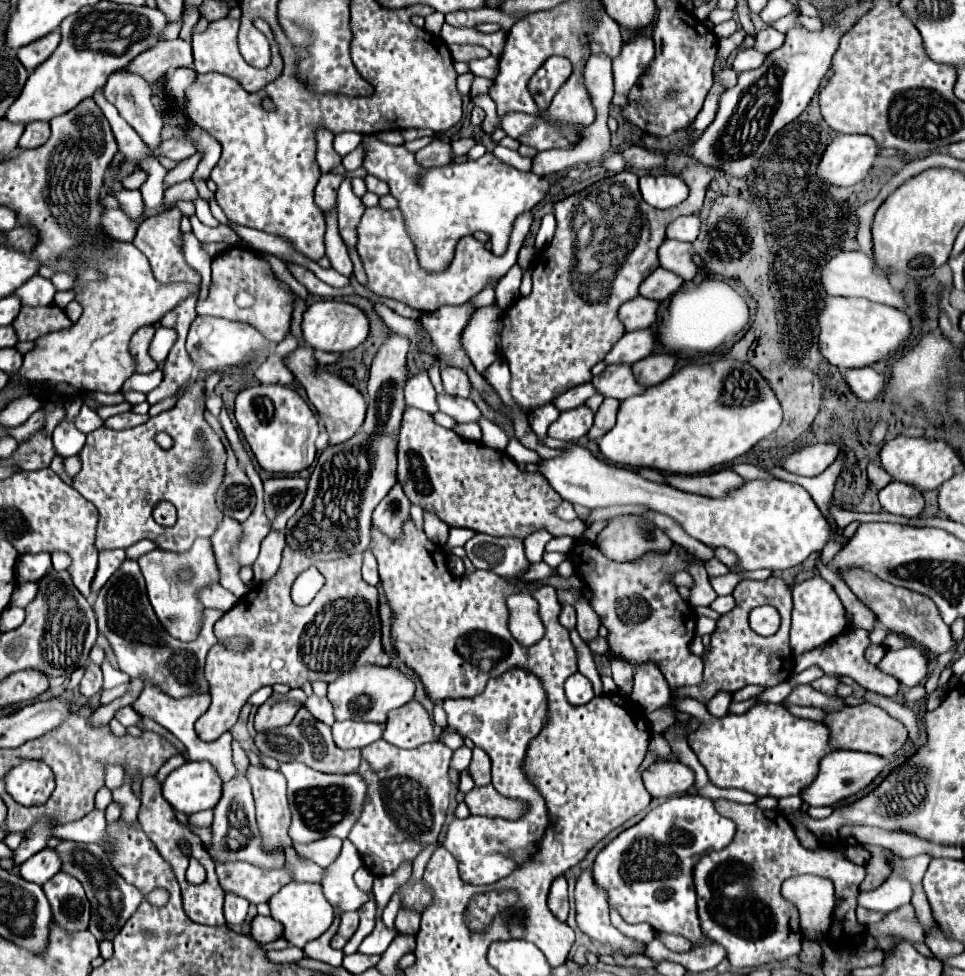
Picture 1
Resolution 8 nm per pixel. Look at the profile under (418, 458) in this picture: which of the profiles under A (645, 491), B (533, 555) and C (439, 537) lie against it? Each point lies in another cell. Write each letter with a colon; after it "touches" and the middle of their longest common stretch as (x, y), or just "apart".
A: touches (551, 485)
B: touches (537, 530)
C: touches (438, 517)

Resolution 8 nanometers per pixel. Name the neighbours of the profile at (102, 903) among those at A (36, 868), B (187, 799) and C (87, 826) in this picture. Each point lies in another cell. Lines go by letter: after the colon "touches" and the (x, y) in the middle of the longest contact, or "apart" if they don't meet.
A: touches (59, 858)
B: apart
C: touches (86, 842)

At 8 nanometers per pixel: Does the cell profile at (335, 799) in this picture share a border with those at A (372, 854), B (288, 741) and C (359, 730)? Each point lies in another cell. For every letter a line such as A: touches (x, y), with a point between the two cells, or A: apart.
A: touches (361, 804)
B: touches (316, 769)
C: apart

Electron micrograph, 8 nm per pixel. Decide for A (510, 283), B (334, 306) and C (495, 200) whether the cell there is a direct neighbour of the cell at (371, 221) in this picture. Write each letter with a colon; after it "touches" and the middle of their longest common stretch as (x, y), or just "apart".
A: touches (505, 275)
B: apart
C: touches (416, 247)

